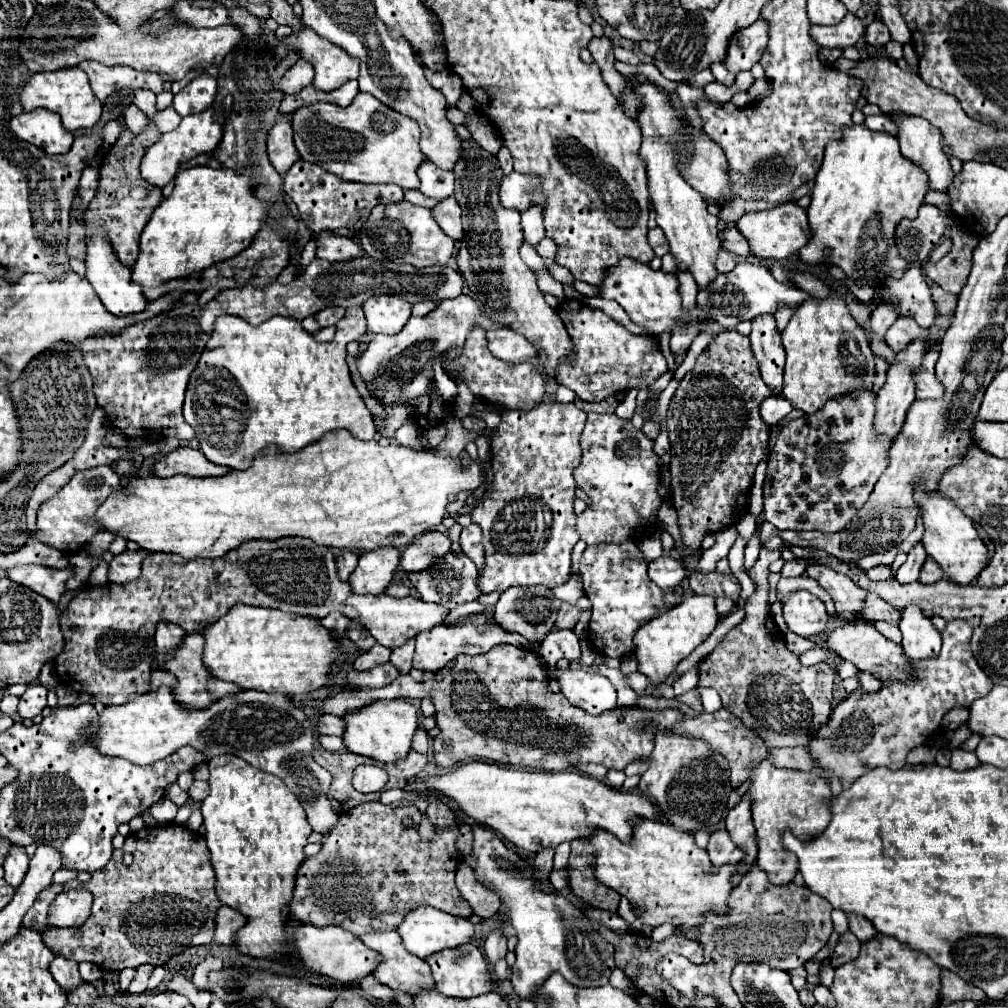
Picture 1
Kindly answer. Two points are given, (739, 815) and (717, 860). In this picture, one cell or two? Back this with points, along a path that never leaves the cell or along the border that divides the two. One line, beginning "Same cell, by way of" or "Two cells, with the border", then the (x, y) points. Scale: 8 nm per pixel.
Two cells, with the border (723, 825), (726, 827), (732, 842), (735, 842), (735, 845), (740, 847), (745, 854), (740, 863), (735, 865)

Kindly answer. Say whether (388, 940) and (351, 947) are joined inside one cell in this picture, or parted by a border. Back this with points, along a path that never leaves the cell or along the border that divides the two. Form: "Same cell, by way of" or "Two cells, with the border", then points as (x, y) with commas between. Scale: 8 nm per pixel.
Two cells, with the border (358, 937), (368, 948), (376, 950), (376, 952), (380, 953), (381, 962), (379, 963), (379, 965), (376, 966), (376, 969), (371, 974)

